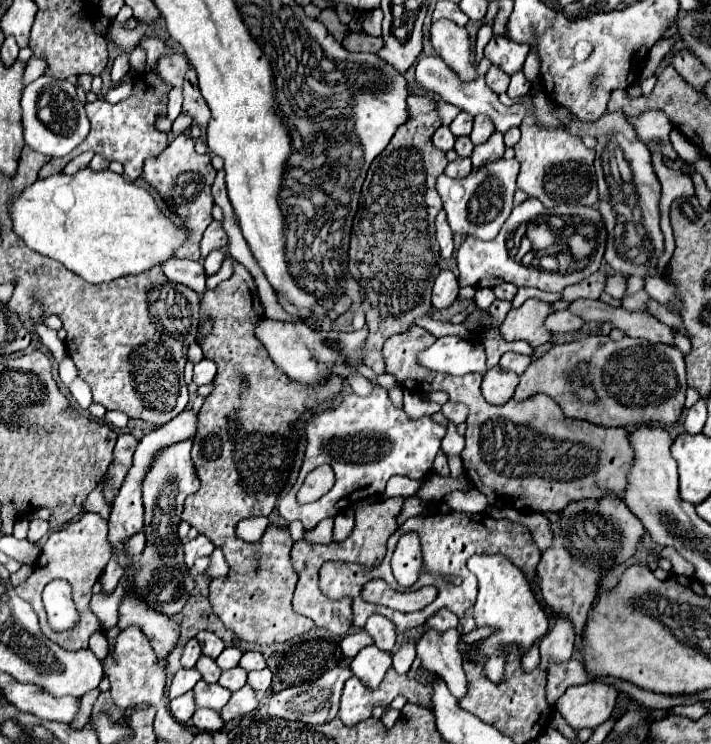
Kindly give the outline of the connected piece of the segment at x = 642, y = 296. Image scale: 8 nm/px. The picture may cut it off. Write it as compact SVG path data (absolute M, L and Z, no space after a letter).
M638 291L638 293L630 295L630 297L626 297L626 299L622 301L622 307L624 307L626 311L646 311L648 301L650 301L648 295L646 295L644 291Z

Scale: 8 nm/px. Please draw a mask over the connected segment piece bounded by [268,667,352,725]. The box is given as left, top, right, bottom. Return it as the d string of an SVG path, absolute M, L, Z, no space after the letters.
M334 667L328 669L320 679L310 681L310 683L302 683L296 687L288 687L280 693L276 693L268 705L268 713L274 717L282 717L282 719L292 719L292 721L302 721L308 725L320 725L320 723L328 723L336 717L338 713L338 701L340 701L340 693L342 687L346 683L346 679L352 677L352 671L348 667Z

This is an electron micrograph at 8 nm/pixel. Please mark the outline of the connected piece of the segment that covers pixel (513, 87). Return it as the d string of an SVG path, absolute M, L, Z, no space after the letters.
M518 71L518 73L514 73L512 75L512 81L510 81L510 87L508 87L508 97L510 99L518 99L518 97L524 97L524 95L528 95L530 93L530 89L532 89L532 85L526 81L526 77L524 77L524 73L522 71Z

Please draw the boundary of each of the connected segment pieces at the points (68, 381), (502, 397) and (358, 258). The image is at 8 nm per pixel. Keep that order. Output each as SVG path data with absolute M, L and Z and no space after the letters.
M64 359L64 361L60 363L60 379L62 379L62 383L64 383L66 387L70 387L76 377L78 377L76 365L74 365L70 359Z
M492 367L486 371L482 381L482 395L488 403L500 405L506 403L518 385L518 375L512 371L506 371L502 367Z
M424 95L424 99L408 99L406 103L410 119L404 125L400 125L400 129L396 129L388 147L382 151L382 155L378 155L372 161L368 169L350 241L348 269L360 285L362 309L366 315L366 325L370 329L366 365L378 375L384 373L384 357L382 357L384 341L396 333L408 331L418 317L428 315L428 311L432 309L430 293L434 279L440 273L440 261L442 261L438 253L440 247L436 245L436 227L434 227L434 219L442 209L440 195L436 193L436 177L444 173L448 159L440 149L432 145L432 135L442 123L434 111L434 101L430 97Z

